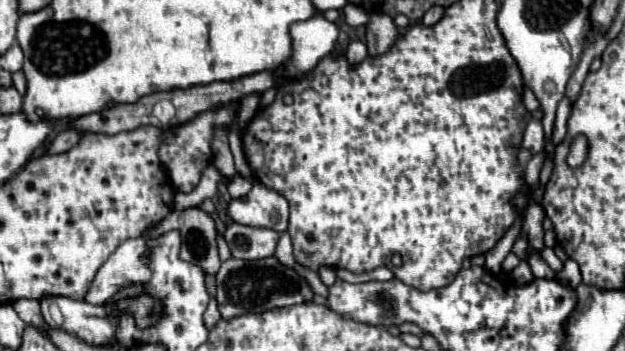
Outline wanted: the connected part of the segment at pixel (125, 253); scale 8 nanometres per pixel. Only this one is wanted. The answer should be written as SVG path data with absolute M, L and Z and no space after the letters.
M138 237L124 241L110 259L98 271L86 301L106 303L122 285L150 281L150 269L146 269L146 253L150 253L150 239Z

